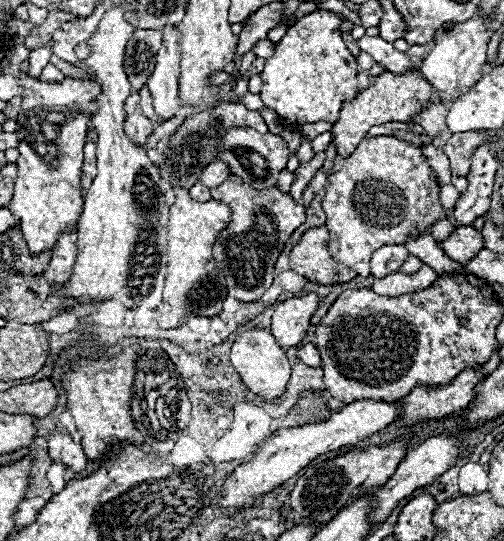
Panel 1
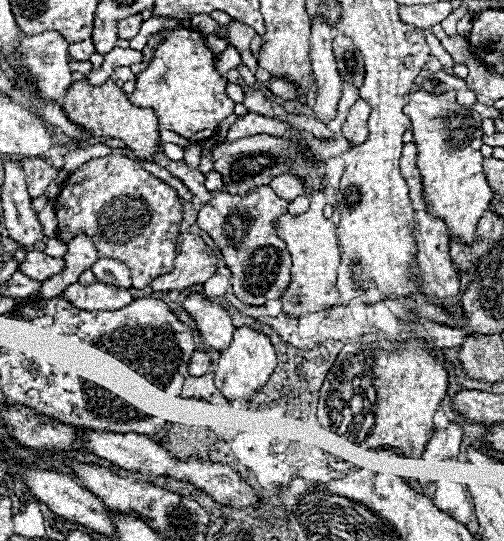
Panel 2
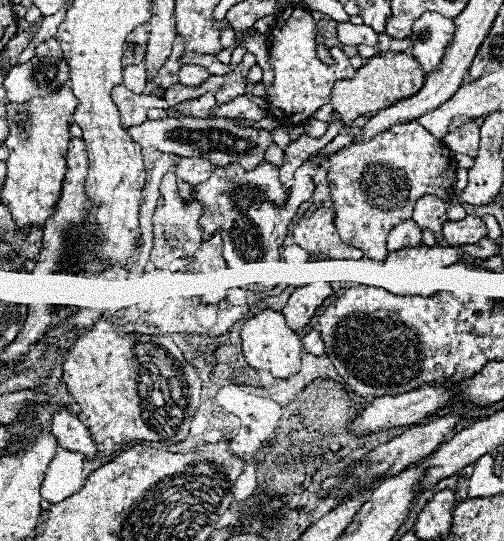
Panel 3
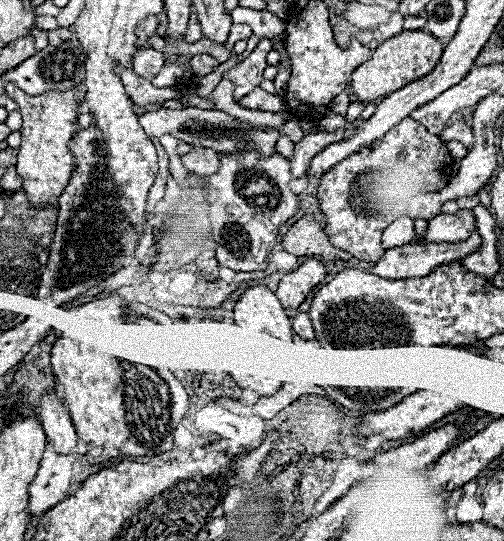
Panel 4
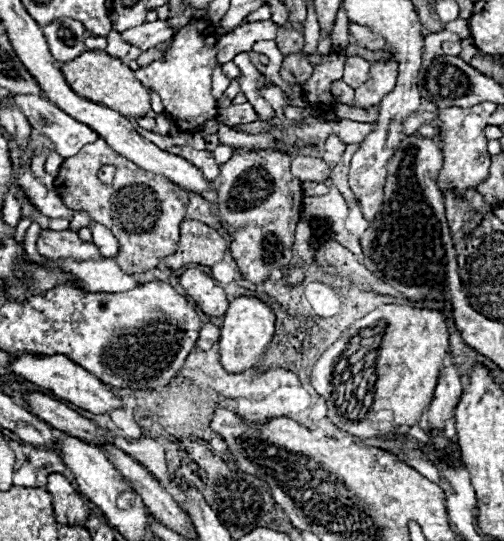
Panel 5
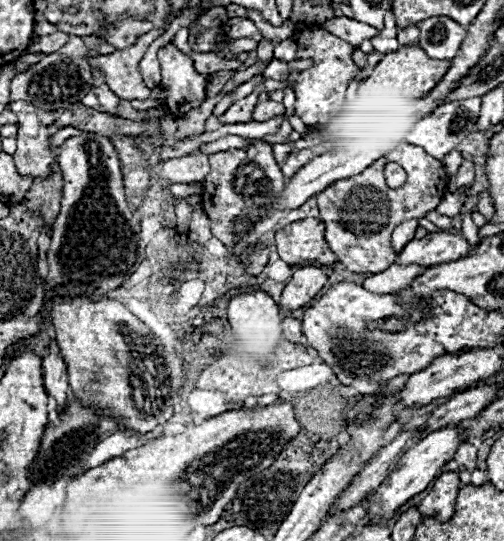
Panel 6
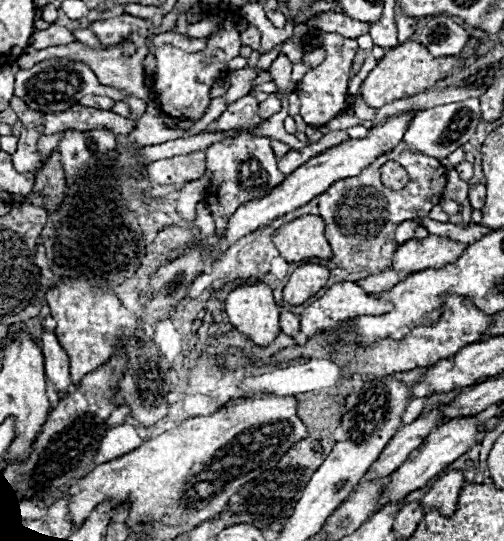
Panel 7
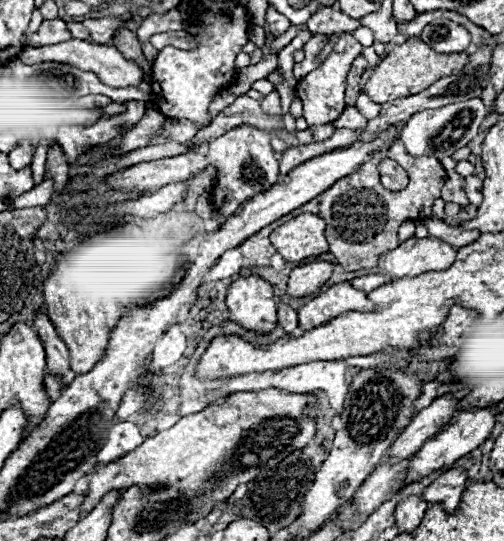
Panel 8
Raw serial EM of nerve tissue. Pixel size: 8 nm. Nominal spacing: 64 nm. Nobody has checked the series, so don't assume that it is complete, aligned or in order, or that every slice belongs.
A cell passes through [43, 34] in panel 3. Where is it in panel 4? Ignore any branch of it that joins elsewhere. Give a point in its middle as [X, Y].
[69, 14]

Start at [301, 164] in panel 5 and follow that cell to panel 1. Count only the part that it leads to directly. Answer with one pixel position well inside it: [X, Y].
[217, 172]

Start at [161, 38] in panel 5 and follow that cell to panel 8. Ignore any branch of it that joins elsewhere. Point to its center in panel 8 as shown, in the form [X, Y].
[328, 22]

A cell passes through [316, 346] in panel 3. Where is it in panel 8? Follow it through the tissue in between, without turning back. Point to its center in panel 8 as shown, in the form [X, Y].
[289, 320]

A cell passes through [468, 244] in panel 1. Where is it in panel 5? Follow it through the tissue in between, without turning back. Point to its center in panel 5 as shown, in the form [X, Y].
[61, 244]

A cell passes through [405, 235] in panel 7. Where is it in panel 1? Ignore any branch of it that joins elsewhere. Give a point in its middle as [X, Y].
[388, 259]

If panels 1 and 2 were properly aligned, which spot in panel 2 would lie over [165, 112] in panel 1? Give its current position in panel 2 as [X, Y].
[329, 123]

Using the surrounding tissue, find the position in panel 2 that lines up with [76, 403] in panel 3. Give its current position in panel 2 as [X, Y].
[438, 404]

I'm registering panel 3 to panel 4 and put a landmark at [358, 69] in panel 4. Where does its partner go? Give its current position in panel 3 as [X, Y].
[343, 83]

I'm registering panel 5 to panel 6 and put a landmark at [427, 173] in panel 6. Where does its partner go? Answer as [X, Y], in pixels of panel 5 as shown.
[76, 173]

